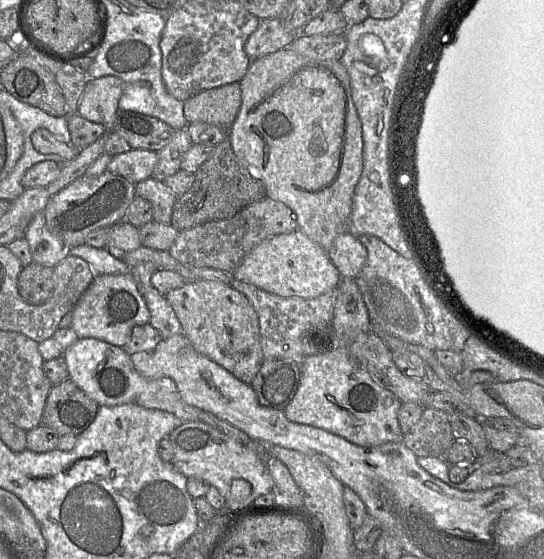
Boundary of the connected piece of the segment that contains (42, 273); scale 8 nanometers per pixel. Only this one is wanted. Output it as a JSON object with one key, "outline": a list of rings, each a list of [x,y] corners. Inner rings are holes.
{"outline":[[[32,262],[23,267],[18,276],[18,290],[22,298],[32,305],[43,304],[55,286],[54,267]]]}

